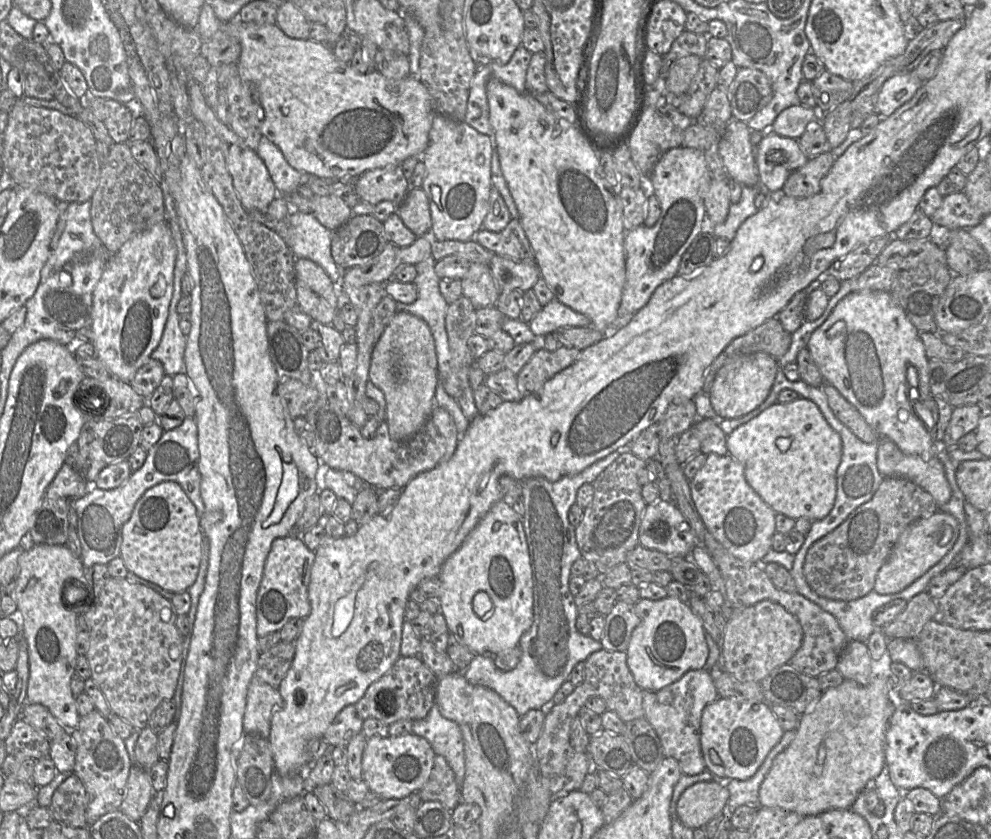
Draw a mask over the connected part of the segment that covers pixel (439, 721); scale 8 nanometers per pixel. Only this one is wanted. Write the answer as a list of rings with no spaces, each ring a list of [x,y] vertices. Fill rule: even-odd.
[[[434,704],[425,718],[413,721],[412,733],[425,738],[435,754],[446,759],[460,788],[465,775],[465,757],[459,725],[443,717]]]

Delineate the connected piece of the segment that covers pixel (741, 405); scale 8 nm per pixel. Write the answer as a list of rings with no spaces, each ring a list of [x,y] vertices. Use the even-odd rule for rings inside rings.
[[[765,352],[742,354],[721,366],[708,391],[711,405],[718,417],[736,418],[757,408],[769,395],[780,365]]]

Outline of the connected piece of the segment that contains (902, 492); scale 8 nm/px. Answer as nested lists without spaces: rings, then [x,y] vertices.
[[[900,477],[884,478],[869,501],[808,549],[803,566],[808,585],[818,595],[831,600],[853,601],[864,597],[873,590],[877,573],[902,531],[938,509],[932,495],[912,481]]]

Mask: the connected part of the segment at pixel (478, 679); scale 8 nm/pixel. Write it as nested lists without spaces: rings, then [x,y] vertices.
[[[628,445],[620,447],[581,472],[564,476],[557,481],[549,481],[543,477],[530,477],[522,481],[525,504],[523,527],[532,568],[533,609],[532,624],[519,642],[521,658],[513,670],[501,671],[495,665],[493,656],[478,654],[464,670],[460,670],[470,683],[488,687],[498,693],[516,709],[521,717],[532,709],[540,709],[551,700],[561,685],[568,680],[577,663],[585,661],[593,652],[603,649],[600,641],[594,640],[589,635],[581,634],[576,628],[576,619],[579,613],[574,601],[575,596],[569,589],[569,580],[572,564],[581,557],[581,553],[576,542],[576,527],[569,522],[568,513],[576,502],[578,489],[585,483],[593,483],[609,465],[627,451],[629,451]]]

